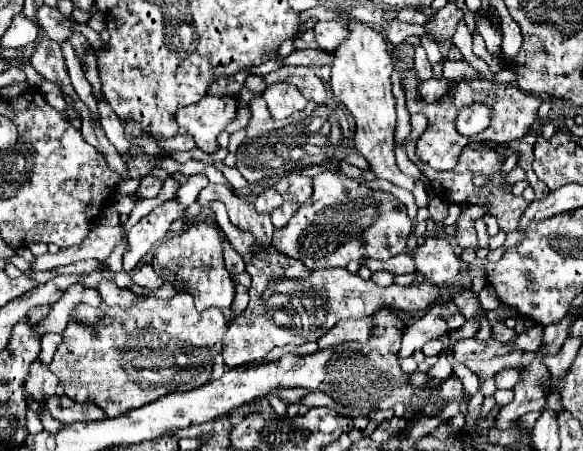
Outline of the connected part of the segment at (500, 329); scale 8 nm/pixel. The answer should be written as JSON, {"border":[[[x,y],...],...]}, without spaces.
{"border":[[[494,323],[494,325],[492,325],[492,339],[496,339],[496,341],[506,343],[506,341],[510,341],[514,335],[516,335],[516,333],[514,333],[512,329],[508,329],[504,323]]]}

